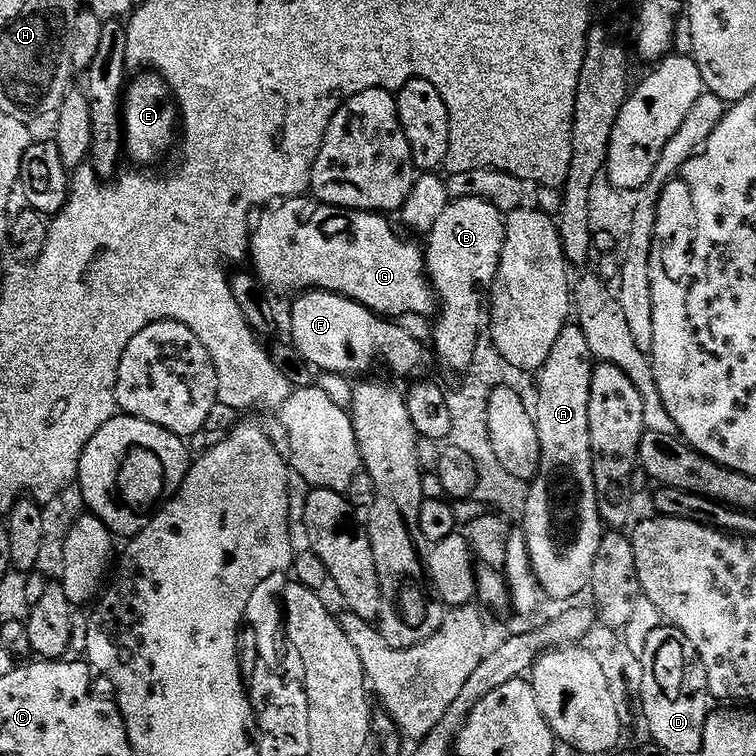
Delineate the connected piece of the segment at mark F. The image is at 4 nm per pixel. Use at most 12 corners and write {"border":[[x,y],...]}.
{"border":[[332,292],[292,308],[292,340],[324,372],[379,360],[408,376],[425,345],[403,323]]}

